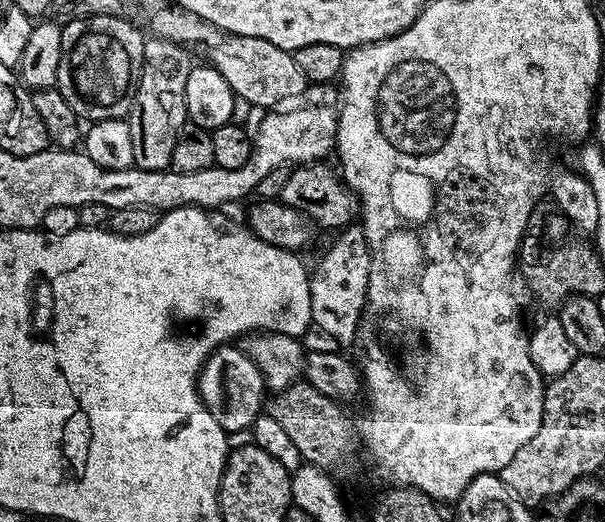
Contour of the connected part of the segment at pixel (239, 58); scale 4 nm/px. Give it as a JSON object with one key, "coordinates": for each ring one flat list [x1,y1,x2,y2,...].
{"coordinates":[[226,35,225,37,219,38,217,42,213,44,212,50,214,50,214,52,211,53,209,62,215,67,215,69,217,69,217,71,220,72,220,74,222,74,222,76,224,76,224,81,228,81,228,85,232,85,235,96,237,96,241,102,243,99,244,102,251,103,251,105,254,107,266,107,262,109,274,109,279,105,290,101,285,101,285,99,290,99,293,97,293,95,300,94,302,90,303,94,303,92,307,90,308,84,306,82,306,78,303,77,303,75,300,73,300,69,296,69,296,61,294,60,293,54,291,54,289,51,285,51,284,49,280,49,276,45,272,45,272,41,260,41,260,37,240,37,239,35]]}

